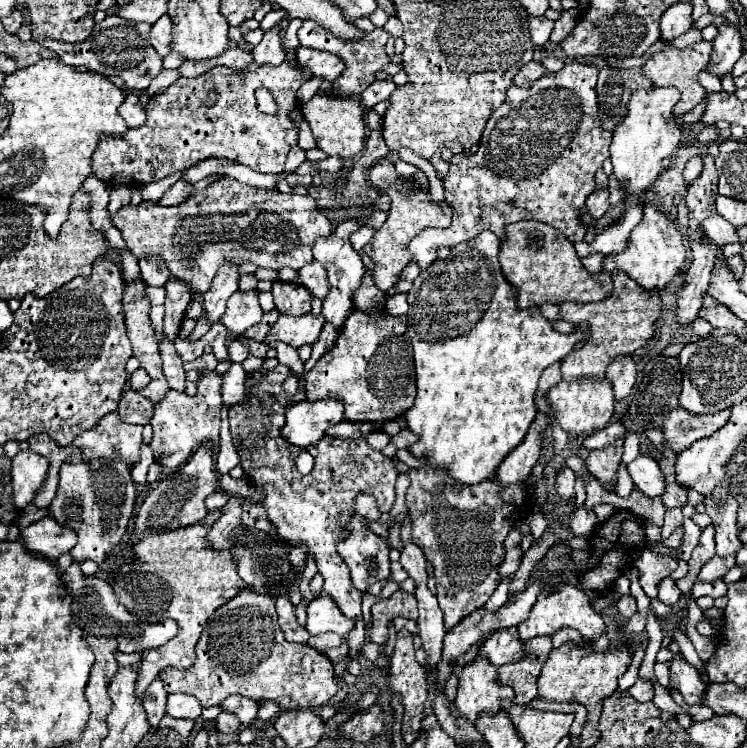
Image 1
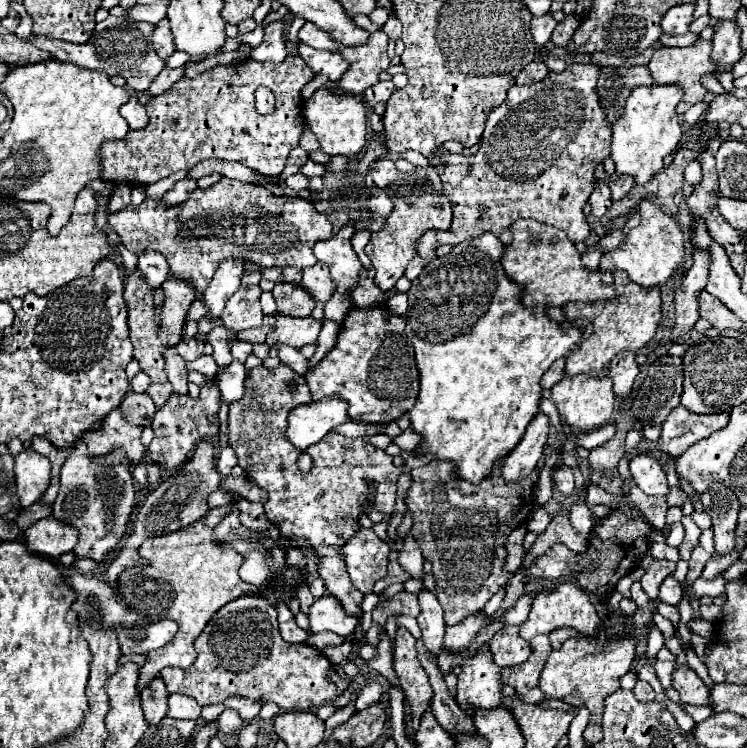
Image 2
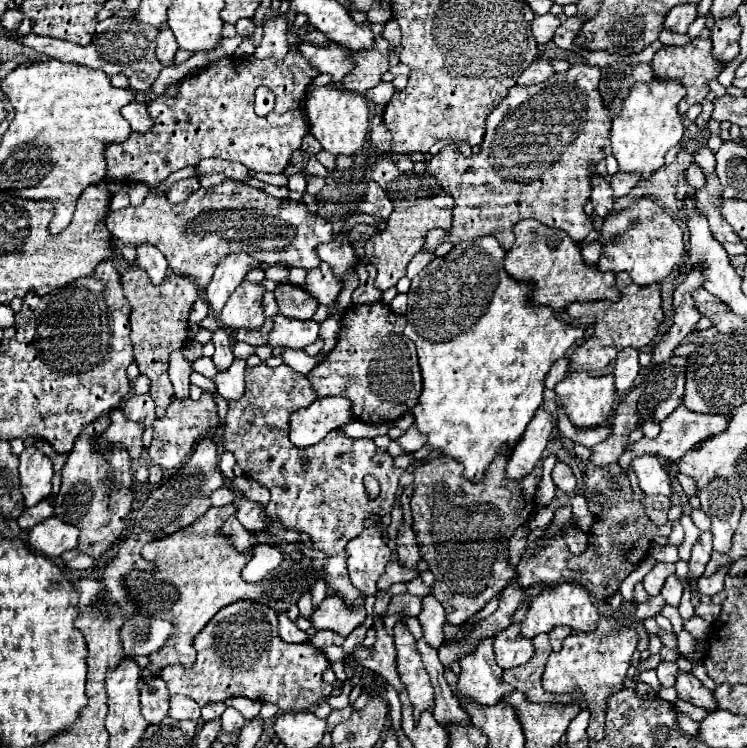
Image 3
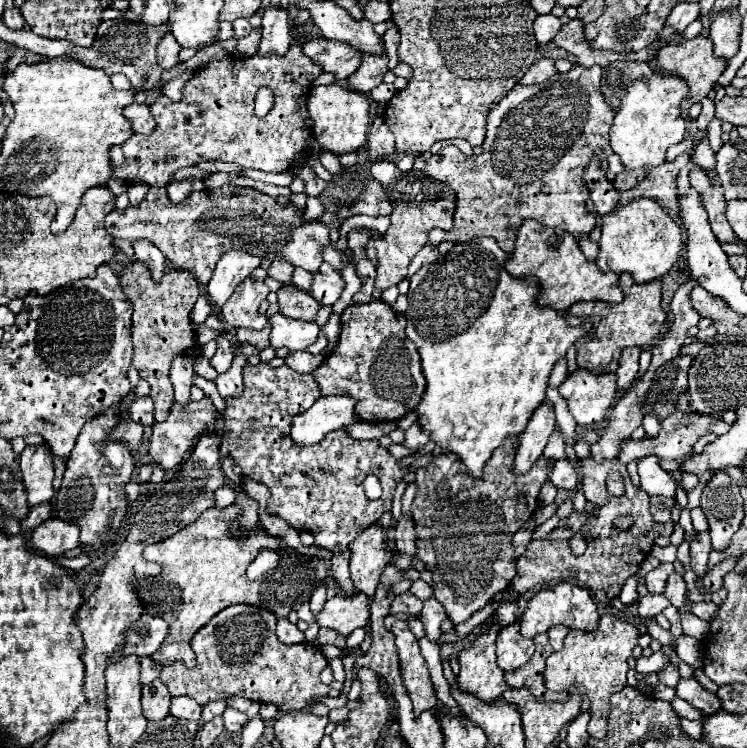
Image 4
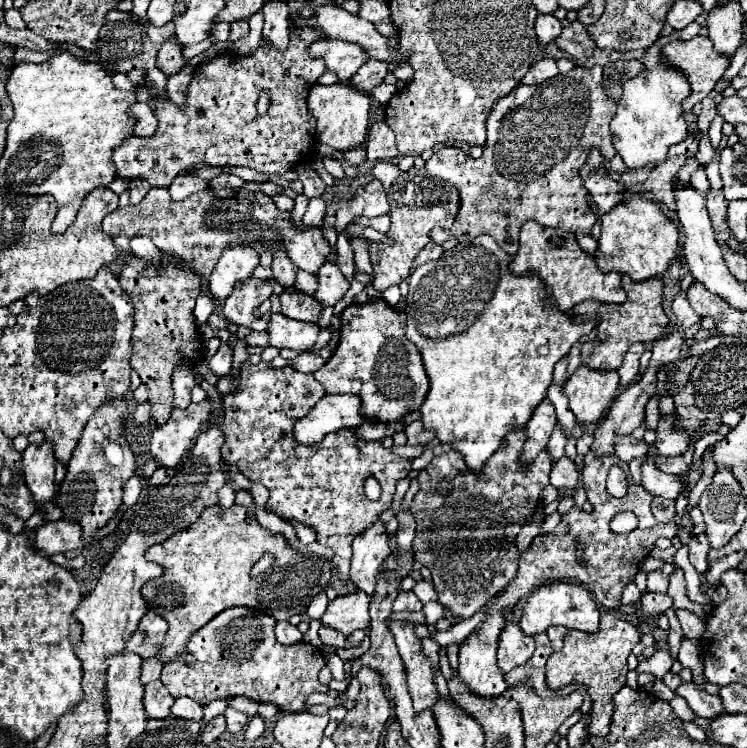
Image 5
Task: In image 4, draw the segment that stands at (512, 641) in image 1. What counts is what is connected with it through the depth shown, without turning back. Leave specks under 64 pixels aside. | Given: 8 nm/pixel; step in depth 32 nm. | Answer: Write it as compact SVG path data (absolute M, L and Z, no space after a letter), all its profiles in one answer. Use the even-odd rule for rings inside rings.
M518 622L504 626L500 630L498 640L496 640L496 656L498 656L498 666L504 672L524 666L532 654L534 654L534 640L524 638L520 634Z

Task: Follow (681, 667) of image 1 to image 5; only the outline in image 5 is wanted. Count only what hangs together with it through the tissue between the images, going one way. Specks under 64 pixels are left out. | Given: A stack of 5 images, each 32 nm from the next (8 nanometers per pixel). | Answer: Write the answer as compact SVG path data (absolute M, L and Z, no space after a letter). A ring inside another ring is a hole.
M694 682L682 684L682 686L676 690L676 694L682 696L682 698L688 702L690 710L692 710L696 716L700 716L700 718L712 720L712 716L726 714L720 696L710 696L710 694L706 694L704 690L698 690Z

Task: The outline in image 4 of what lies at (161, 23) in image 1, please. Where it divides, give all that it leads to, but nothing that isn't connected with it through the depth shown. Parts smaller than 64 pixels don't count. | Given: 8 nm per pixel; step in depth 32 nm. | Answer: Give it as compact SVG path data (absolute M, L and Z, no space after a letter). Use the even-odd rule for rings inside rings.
M166 34L160 44L158 44L158 64L164 70L172 70L174 66L178 66L182 60L178 58L180 52L180 44L176 44L176 38L172 34Z

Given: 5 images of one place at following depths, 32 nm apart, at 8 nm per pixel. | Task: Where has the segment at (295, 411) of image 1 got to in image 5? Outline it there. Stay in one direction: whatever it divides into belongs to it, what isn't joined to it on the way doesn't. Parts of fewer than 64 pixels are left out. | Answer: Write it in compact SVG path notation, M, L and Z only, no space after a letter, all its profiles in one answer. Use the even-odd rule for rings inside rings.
M328 394L322 400L318 400L318 404L308 412L306 418L296 422L294 436L300 444L314 444L314 442L320 442L330 432L356 428L362 422L364 422L364 414L360 412L360 398L356 394Z

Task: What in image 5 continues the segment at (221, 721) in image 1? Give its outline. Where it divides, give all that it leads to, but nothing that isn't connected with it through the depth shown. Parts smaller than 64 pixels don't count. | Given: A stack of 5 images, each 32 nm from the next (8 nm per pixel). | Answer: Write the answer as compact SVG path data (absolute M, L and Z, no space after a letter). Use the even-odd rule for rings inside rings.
M226 708L226 712L224 712L224 716L226 716L226 724L228 724L228 732L242 732L244 728L246 728L246 724L248 724L248 714L246 712L238 712L238 710L234 710L234 708Z

